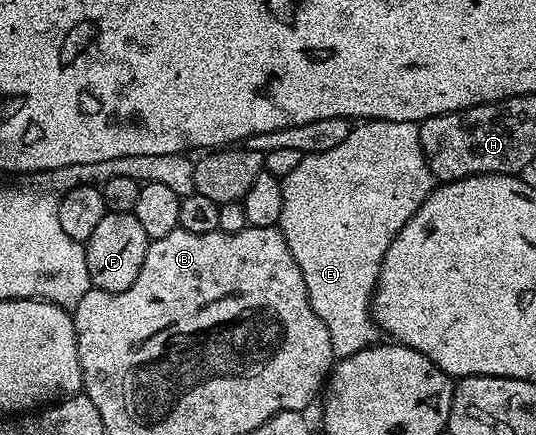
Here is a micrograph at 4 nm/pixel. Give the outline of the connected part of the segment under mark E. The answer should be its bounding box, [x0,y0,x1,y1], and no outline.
[278,118,433,359]

